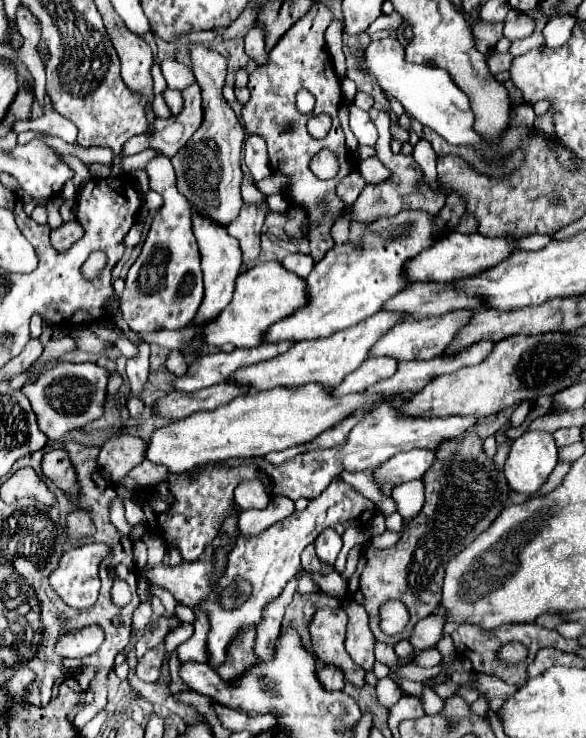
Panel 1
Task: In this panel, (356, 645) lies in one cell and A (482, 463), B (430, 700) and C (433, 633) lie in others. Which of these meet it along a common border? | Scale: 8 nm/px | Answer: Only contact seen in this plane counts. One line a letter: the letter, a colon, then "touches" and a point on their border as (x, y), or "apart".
A: touches (368, 623)
B: apart
C: apart

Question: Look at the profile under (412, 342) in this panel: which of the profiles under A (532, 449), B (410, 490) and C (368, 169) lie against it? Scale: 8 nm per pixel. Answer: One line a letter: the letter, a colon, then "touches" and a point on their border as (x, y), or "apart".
A: apart
B: apart
C: apart

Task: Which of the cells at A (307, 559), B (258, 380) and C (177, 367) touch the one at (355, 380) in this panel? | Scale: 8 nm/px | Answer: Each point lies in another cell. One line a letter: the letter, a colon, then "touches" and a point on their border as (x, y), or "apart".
A: apart
B: touches (349, 374)
C: apart

